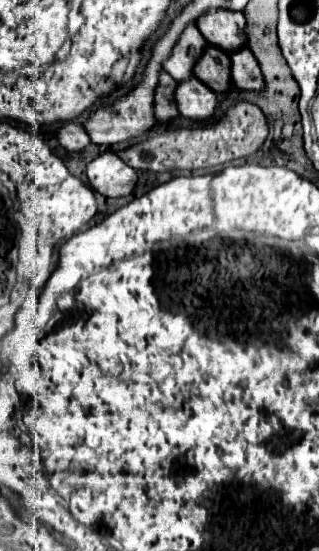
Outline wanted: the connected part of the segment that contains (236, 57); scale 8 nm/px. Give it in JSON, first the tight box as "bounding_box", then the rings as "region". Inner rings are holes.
{"bounding_box":[230,48,262,90],"region":[[[242,48],[230,54],[230,62],[232,62],[230,76],[238,88],[246,88],[246,90],[262,88],[262,74],[260,74],[258,62],[248,48]]]}

